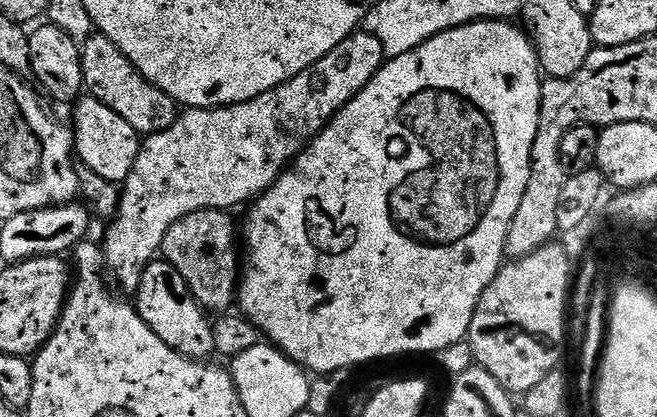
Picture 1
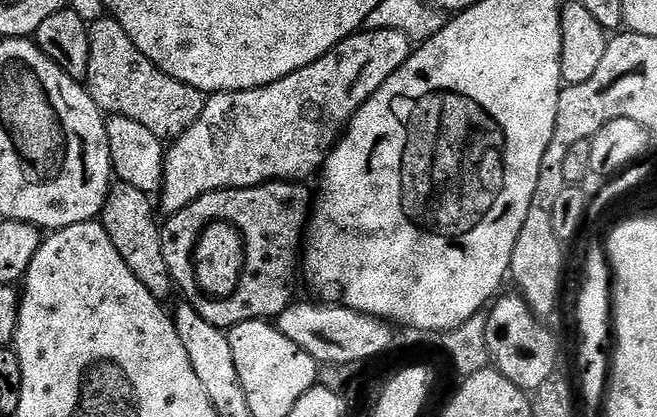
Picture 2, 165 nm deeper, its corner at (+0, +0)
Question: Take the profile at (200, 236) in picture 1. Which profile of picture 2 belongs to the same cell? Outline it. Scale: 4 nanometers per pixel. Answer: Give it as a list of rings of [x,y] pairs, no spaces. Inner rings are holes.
[[[271,180],[269,184],[249,188],[214,190],[210,194],[202,194],[202,198],[190,202],[190,206],[163,221],[160,228],[162,254],[165,255],[175,287],[191,286],[185,290],[183,299],[191,302],[194,310],[198,310],[198,314],[202,314],[202,318],[206,318],[206,322],[215,328],[227,330],[251,320],[271,321],[297,299],[296,276],[298,280],[302,272],[302,241],[314,207],[313,193],[308,193],[300,184],[303,183]],[[220,221],[232,224],[240,232],[245,249],[252,251],[253,248],[256,253],[253,256],[251,253],[250,262],[245,263],[244,272],[232,296],[227,299],[205,298],[193,287],[196,284],[193,256],[201,234],[212,223]]]

